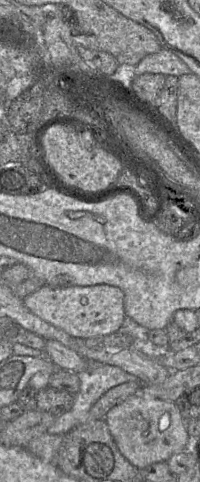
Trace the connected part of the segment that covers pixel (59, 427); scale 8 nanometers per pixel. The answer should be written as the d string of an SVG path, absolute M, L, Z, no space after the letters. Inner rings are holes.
M102 363L90 366L77 373L80 379L79 391L74 395L70 410L58 416L46 431L49 434L64 435L79 424L83 424L91 407L111 388L138 378L123 369Z

